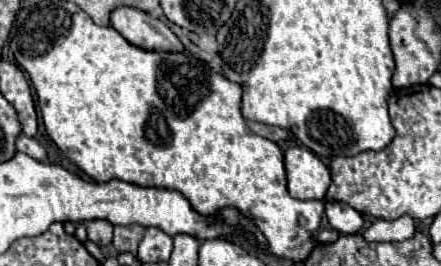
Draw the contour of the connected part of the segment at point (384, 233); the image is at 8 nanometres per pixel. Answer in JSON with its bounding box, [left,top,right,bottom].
[362,215,414,243]

